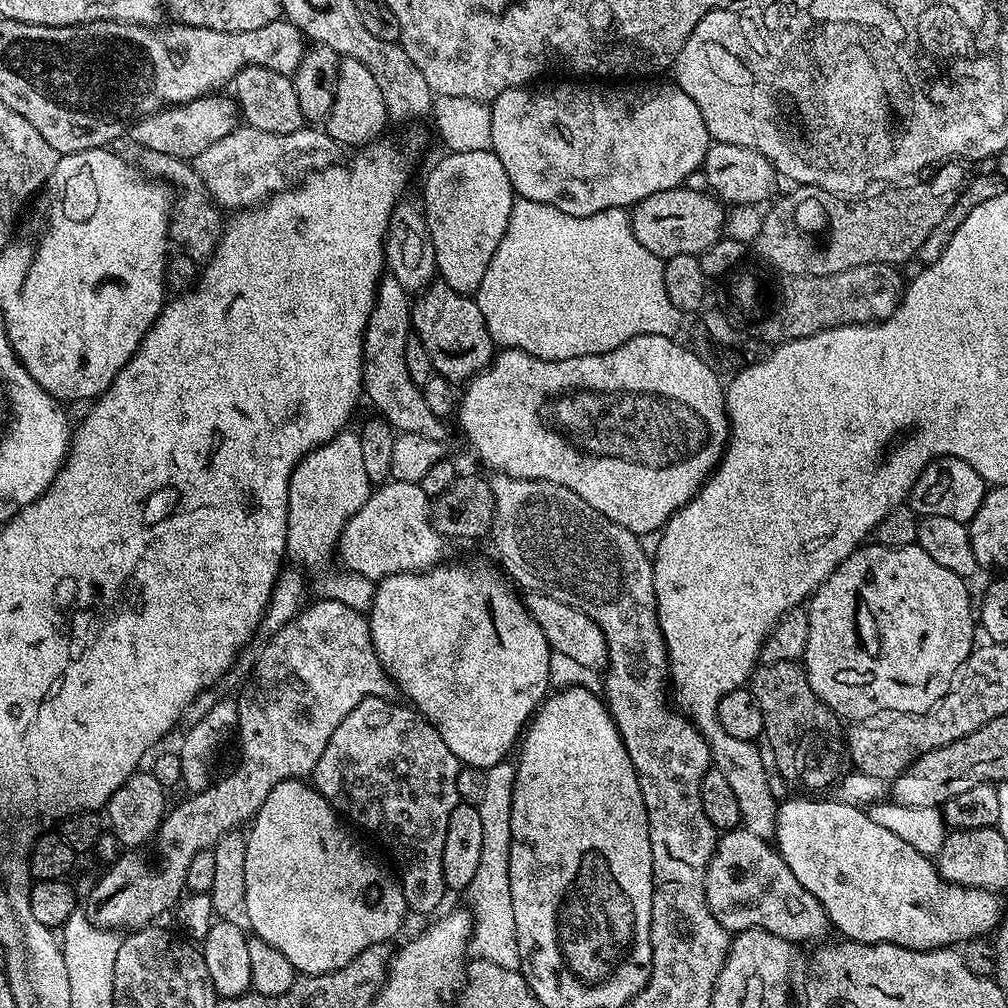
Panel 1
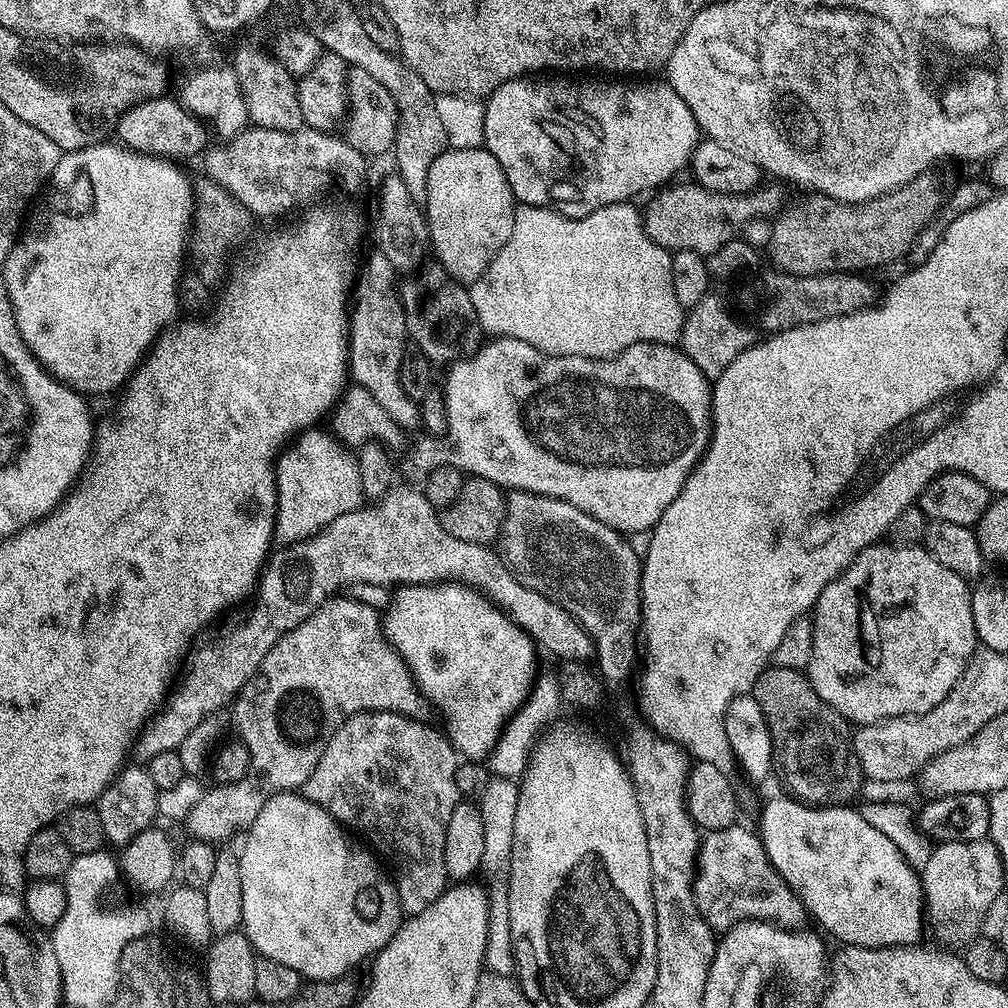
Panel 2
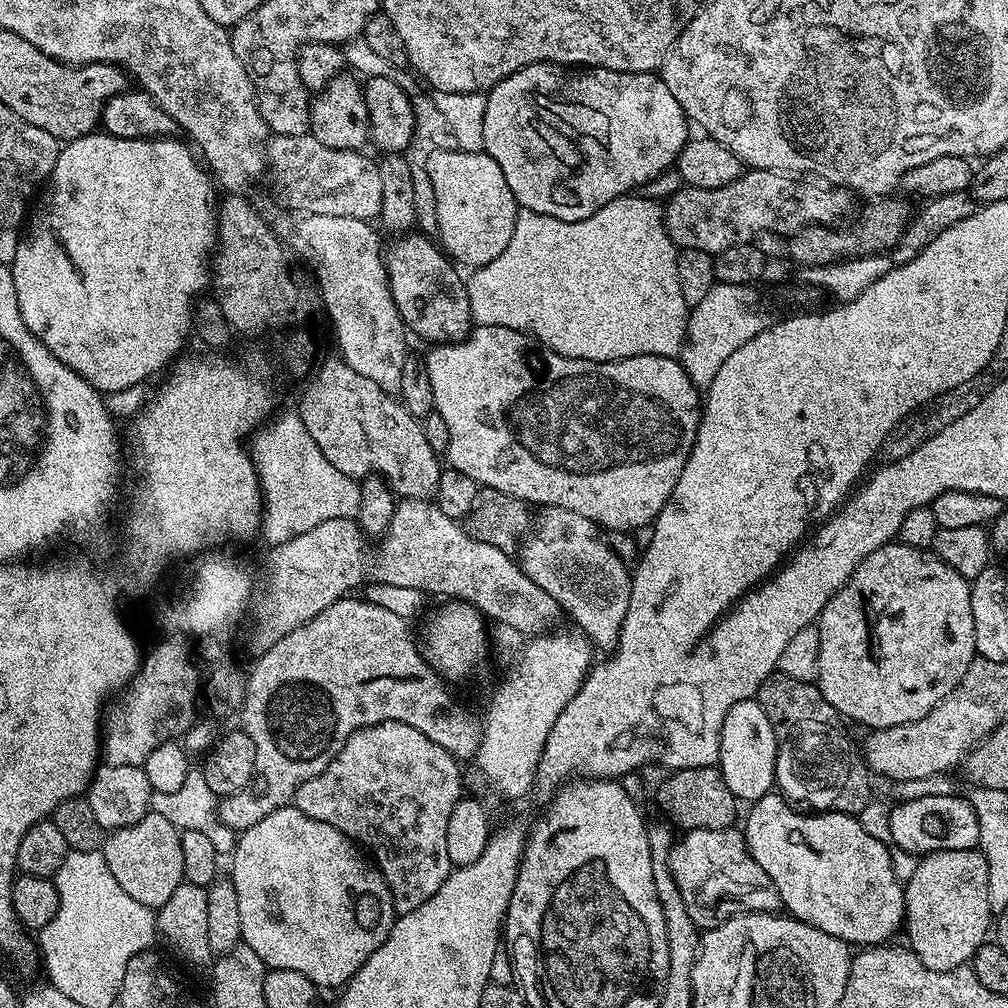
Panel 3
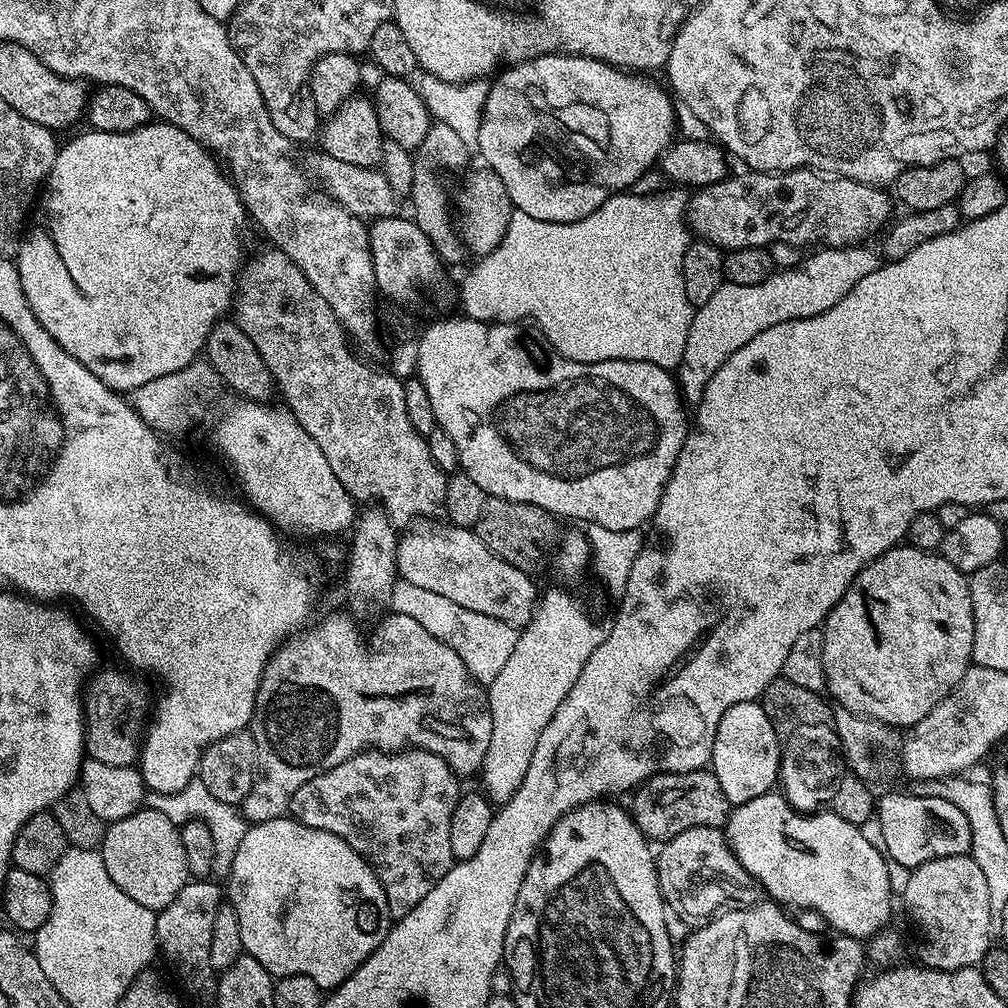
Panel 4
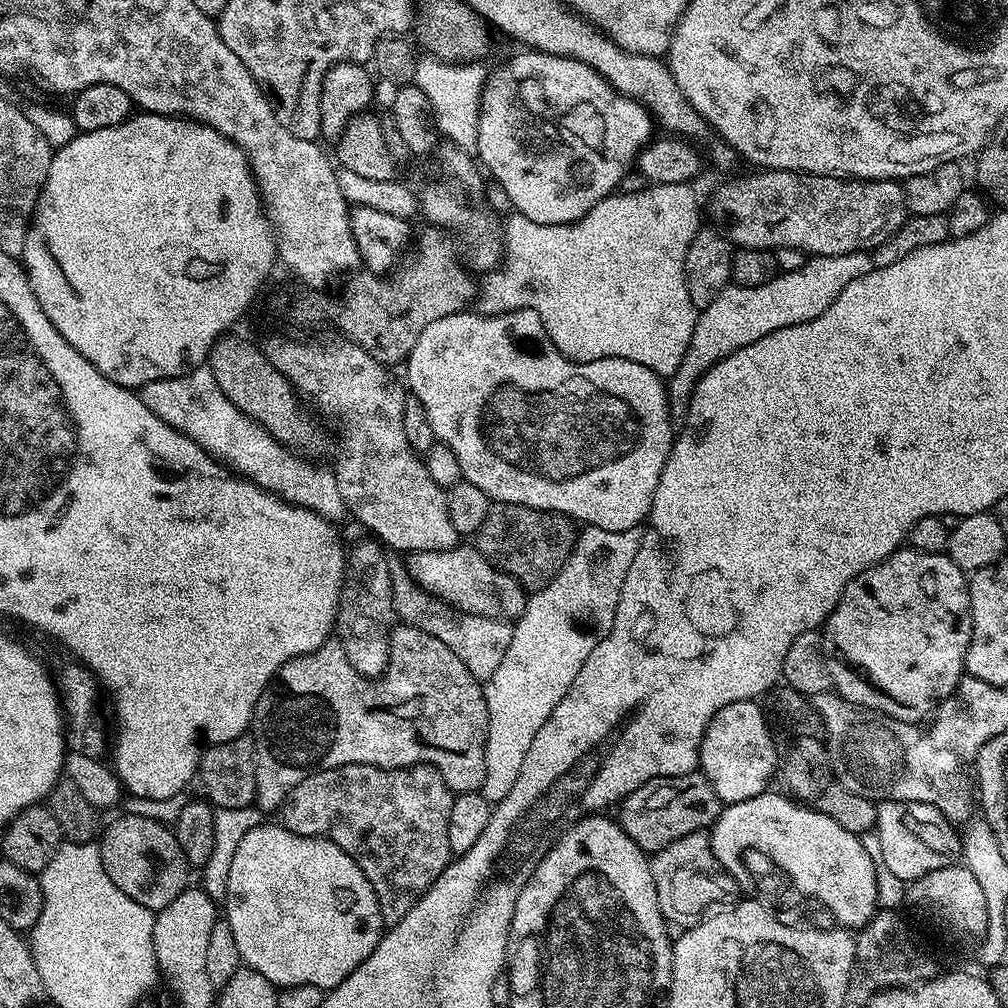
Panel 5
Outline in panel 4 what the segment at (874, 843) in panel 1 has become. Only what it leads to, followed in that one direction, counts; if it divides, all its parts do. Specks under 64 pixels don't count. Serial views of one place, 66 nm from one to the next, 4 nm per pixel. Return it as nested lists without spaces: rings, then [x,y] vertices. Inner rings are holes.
[[[773,790],[758,798],[750,798],[745,804],[735,805],[728,814],[726,835],[738,862],[762,885],[767,895],[769,892],[773,896],[769,896],[773,901],[809,908],[833,928],[833,933],[853,936],[861,942],[889,927],[894,899],[888,877],[889,861],[877,845],[862,838],[860,827],[846,822],[846,818],[838,818],[823,810],[815,814],[797,812],[779,791]]]

